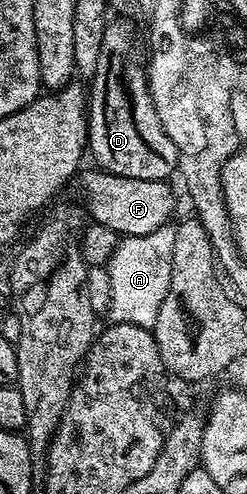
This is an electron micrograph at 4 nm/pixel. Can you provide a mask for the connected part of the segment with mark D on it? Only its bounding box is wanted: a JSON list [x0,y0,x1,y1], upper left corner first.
[87,21,178,182]

